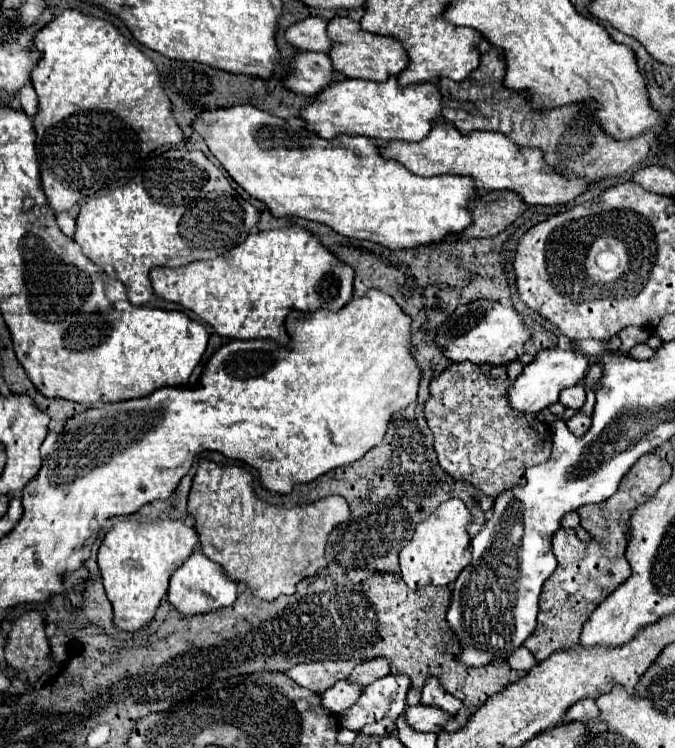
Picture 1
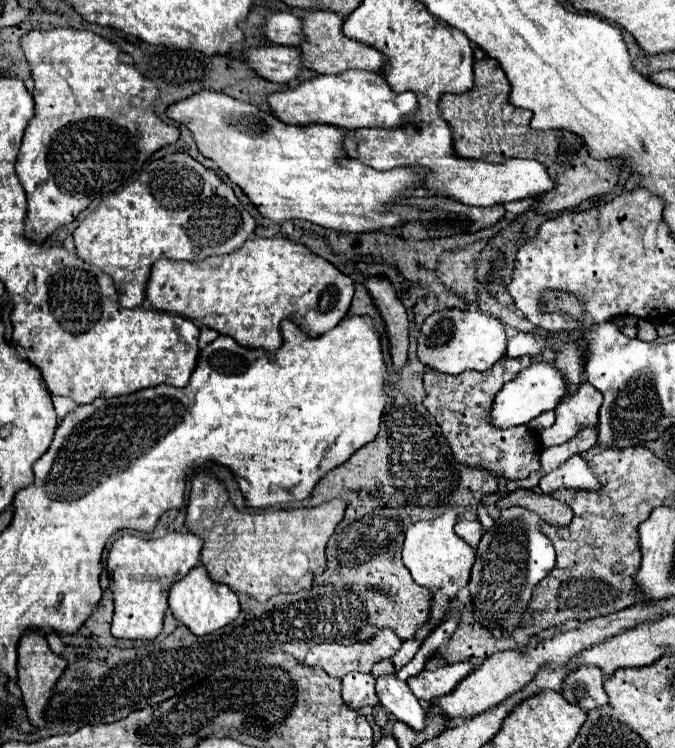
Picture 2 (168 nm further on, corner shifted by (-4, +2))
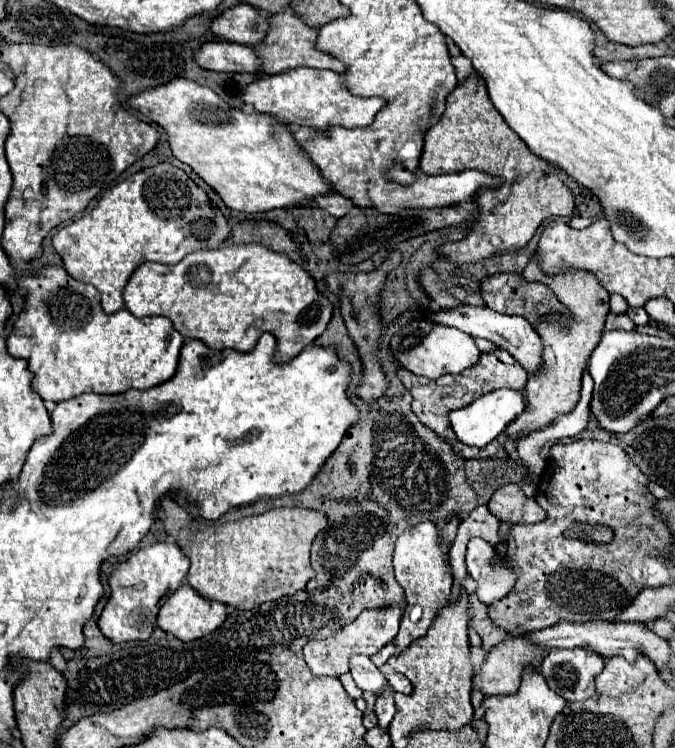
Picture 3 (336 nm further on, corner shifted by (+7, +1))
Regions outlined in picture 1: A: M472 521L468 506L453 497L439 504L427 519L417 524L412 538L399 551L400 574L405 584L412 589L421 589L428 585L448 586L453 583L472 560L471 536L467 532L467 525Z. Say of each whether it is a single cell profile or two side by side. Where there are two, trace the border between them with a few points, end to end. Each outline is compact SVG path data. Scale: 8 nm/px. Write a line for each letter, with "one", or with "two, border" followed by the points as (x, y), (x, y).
A: one

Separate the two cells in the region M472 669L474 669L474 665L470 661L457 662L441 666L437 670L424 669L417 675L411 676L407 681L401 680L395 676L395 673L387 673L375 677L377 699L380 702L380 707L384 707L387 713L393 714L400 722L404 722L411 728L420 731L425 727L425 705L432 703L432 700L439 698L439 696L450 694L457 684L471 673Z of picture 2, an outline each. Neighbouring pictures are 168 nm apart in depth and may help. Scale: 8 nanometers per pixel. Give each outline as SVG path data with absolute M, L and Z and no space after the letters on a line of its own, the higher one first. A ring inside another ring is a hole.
M470 661L457 662L441 666L437 670L422 670L417 675L411 676L406 683L411 688L416 698L427 705L439 696L446 696L468 676L474 665Z
M395 673L375 677L374 681L380 707L411 728L423 730L426 706L416 698L406 681L395 676Z

